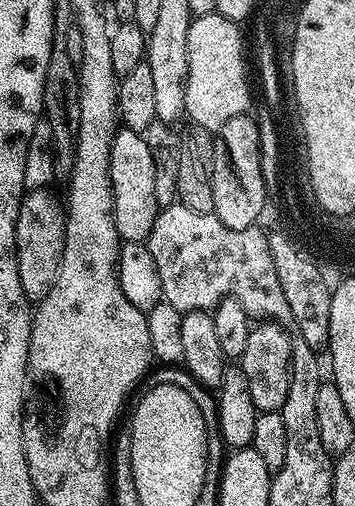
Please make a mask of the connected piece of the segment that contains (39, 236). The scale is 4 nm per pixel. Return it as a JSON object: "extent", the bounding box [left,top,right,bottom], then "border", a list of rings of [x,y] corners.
{"extent":[16,188,66,304],"border":[[[43,188],[23,193],[20,212],[16,216],[16,260],[20,272],[20,288],[24,288],[27,303],[37,304],[52,292],[52,284],[56,284],[56,276],[60,272],[60,260],[64,256],[66,243],[66,208],[61,197],[53,194],[53,189]]]}

